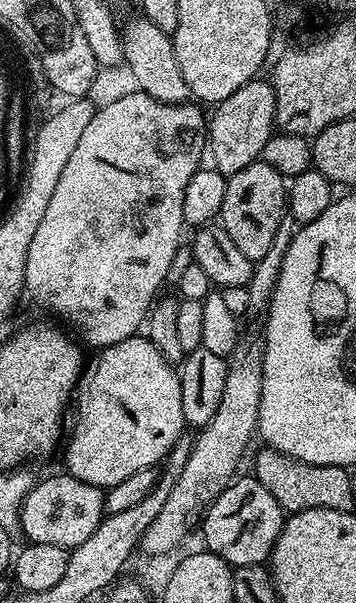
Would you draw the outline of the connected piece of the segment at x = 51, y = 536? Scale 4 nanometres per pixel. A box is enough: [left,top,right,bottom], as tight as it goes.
[20,473,105,548]

